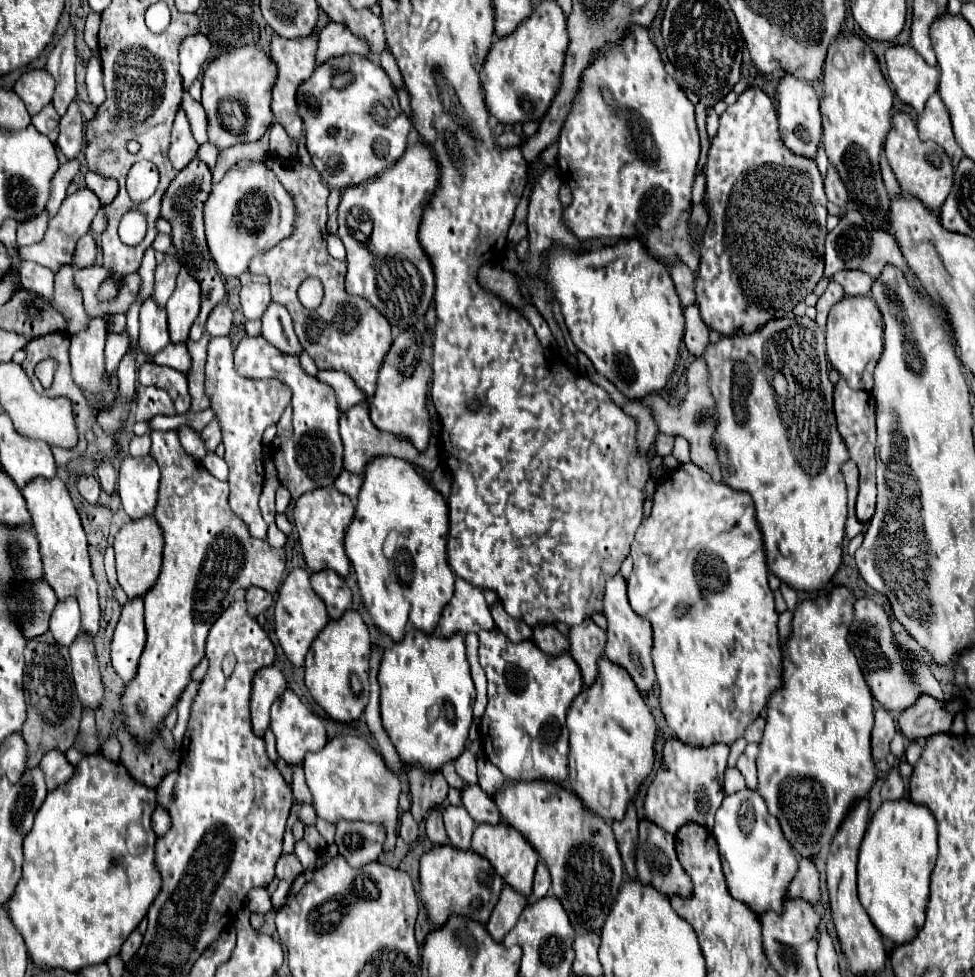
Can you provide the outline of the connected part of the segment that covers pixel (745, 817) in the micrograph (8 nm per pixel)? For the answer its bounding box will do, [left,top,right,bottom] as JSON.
[713,788,797,916]

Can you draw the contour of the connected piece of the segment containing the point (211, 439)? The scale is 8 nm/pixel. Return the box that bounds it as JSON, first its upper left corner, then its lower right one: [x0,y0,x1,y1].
[201,418,221,452]

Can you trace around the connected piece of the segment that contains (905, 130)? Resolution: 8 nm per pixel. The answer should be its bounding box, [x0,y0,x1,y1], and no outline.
[885,112,953,210]

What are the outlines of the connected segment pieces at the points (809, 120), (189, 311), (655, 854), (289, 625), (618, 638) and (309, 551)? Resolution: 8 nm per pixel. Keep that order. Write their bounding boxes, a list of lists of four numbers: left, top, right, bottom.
[[777,74,821,160],[167,268,201,344],[637,820,693,896],[275,568,329,666],[603,574,655,694],[293,486,355,576]]

